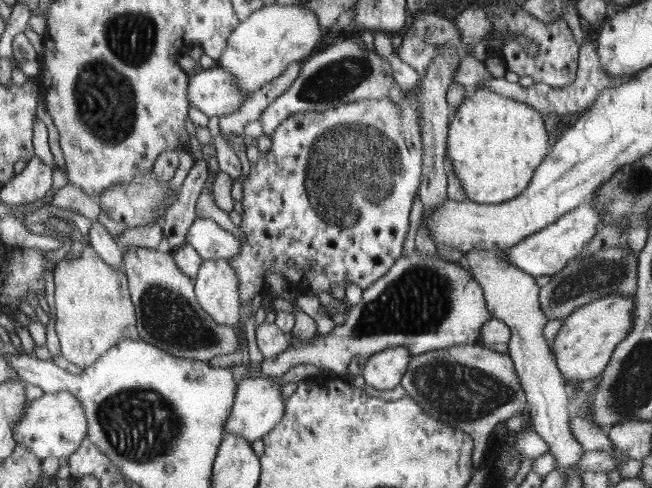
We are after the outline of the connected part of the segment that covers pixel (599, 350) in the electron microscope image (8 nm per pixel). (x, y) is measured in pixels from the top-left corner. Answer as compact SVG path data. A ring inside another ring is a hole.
M611 295L594 300L580 308L576 308L568 315L560 328L556 329L556 336L552 340L552 352L556 354L560 372L570 380L588 380L604 374L608 363L615 354L616 347L622 344L634 329L635 320L634 297Z

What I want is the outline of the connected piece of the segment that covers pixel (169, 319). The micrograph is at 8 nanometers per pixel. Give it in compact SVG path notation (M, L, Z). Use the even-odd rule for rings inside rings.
M130 245L124 249L123 265L131 286L136 316L139 317L141 340L164 349L176 358L211 363L239 350L234 328L215 324L216 320L203 312L195 296L193 279L178 268L171 251Z

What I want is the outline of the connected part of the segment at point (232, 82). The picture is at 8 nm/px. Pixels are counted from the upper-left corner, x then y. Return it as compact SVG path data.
M218 66L192 75L189 91L192 106L209 117L230 115L240 110L248 98L248 92L242 92L236 82L236 76Z

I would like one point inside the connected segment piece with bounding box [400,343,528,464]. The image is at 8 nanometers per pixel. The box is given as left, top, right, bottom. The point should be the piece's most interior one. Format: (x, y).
(470, 387)

